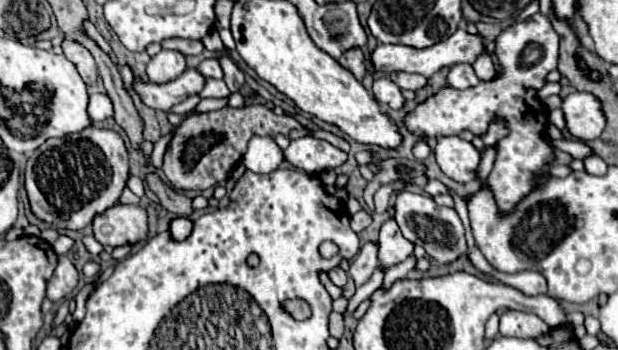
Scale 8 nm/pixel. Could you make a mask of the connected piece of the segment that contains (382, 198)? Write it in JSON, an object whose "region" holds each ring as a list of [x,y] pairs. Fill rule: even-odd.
{"region":[[[399,180],[395,184],[389,184],[389,186],[381,186],[377,192],[375,192],[375,212],[377,214],[383,214],[387,208],[389,208],[389,196],[395,192],[395,190],[401,190],[405,184]]]}

